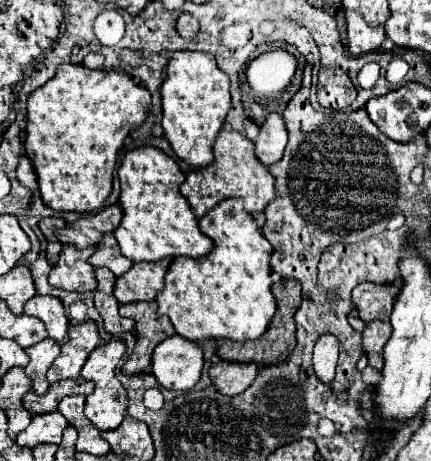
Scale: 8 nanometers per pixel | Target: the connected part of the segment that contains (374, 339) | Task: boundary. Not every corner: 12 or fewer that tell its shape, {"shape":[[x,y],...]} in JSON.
{"shape":[[373,320],[363,330],[369,366],[381,370],[391,324]]}

